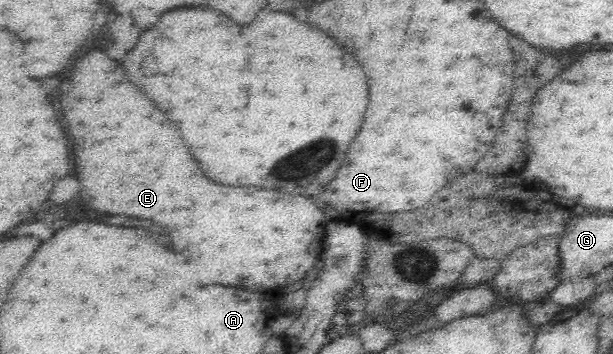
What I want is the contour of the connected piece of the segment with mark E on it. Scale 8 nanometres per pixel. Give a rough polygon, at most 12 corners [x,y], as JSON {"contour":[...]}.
{"contour":[[100,49],[60,105],[88,207],[275,304],[322,267],[322,207],[208,181]]}

